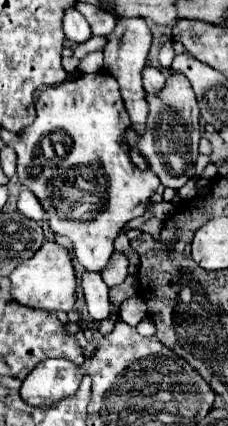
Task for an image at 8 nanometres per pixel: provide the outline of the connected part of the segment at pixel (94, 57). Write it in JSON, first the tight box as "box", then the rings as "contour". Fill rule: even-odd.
{"box":[78,51,102,73],"contour":[[[102,51],[88,53],[78,65],[78,71],[82,73],[98,73],[100,69],[102,69]]]}

